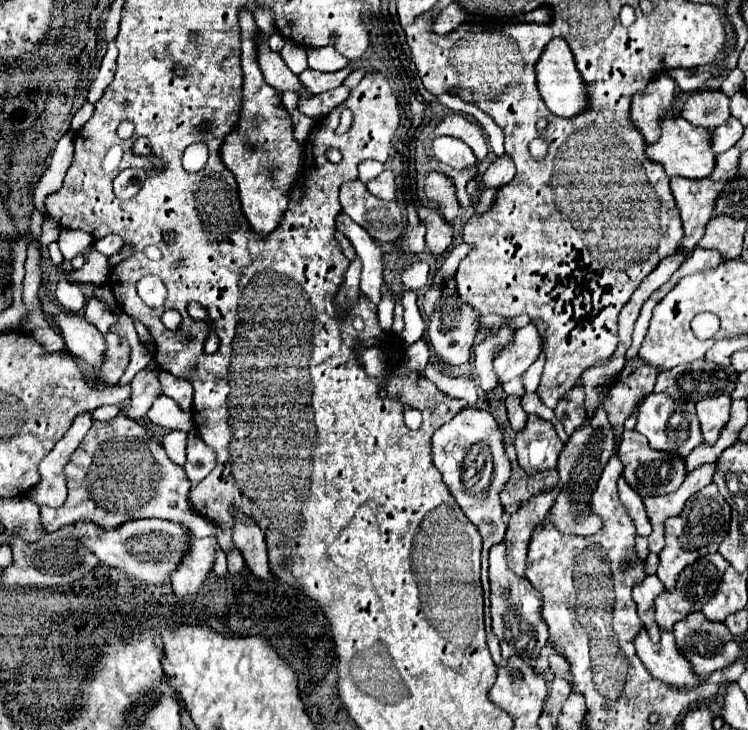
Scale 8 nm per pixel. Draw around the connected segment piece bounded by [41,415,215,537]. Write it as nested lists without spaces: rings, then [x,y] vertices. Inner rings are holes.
[[[117,415],[109,421],[93,421],[71,461],[65,467],[69,497],[61,509],[41,507],[43,529],[57,531],[57,527],[71,525],[79,519],[99,523],[113,529],[131,519],[157,517],[183,523],[193,535],[213,537],[213,523],[191,513],[187,505],[189,479],[185,469],[175,467],[161,443],[151,439],[149,431],[127,415]]]

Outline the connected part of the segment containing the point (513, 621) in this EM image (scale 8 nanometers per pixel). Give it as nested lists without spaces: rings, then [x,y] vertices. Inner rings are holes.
[[[504,542],[494,545],[489,551],[488,574],[493,633],[497,635],[499,643],[501,643],[503,659],[509,659],[513,655],[517,655],[521,659],[539,657],[541,649],[547,647],[547,643],[549,643],[549,631],[547,631],[547,625],[543,623],[543,617],[541,617],[541,611],[543,611],[541,609],[541,599],[539,599],[539,593],[531,587],[531,583],[527,579],[519,579],[515,575],[511,575],[511,571],[507,566],[505,551]],[[531,639],[535,639],[537,645],[529,651],[527,647],[529,647]]]

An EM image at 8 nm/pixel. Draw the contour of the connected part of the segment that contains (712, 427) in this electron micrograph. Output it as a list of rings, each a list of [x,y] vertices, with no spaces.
[[[727,394],[713,397],[713,399],[703,399],[697,403],[697,415],[701,421],[701,431],[705,443],[713,445],[719,439],[721,429],[729,421],[731,396]]]

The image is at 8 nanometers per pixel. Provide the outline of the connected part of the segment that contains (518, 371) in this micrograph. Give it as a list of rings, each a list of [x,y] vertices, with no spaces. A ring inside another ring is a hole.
[[[529,323],[523,329],[517,329],[513,343],[505,347],[493,361],[499,381],[505,383],[509,379],[521,377],[537,361],[541,347],[543,347],[543,341],[533,323]]]

